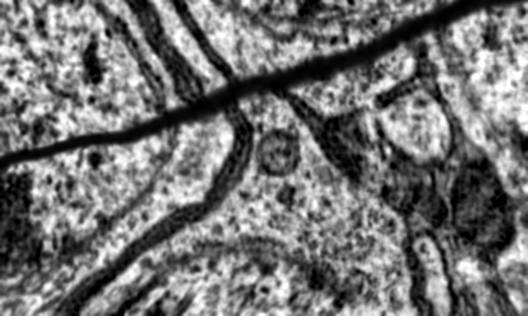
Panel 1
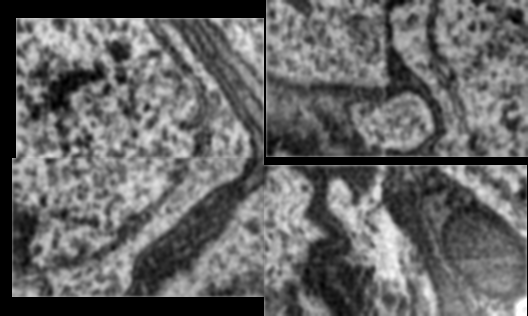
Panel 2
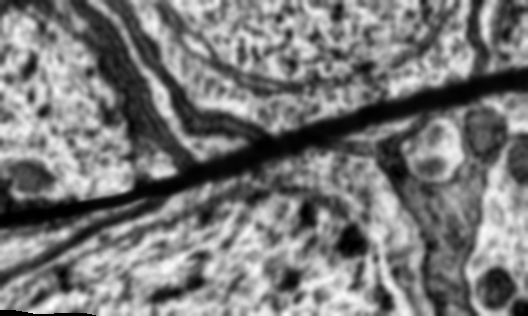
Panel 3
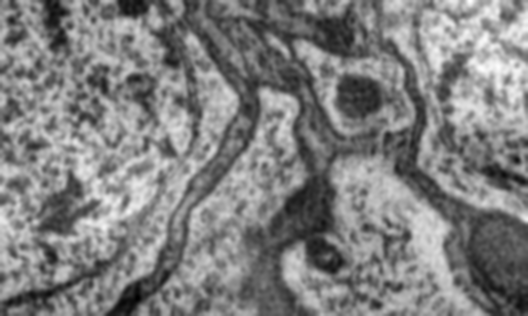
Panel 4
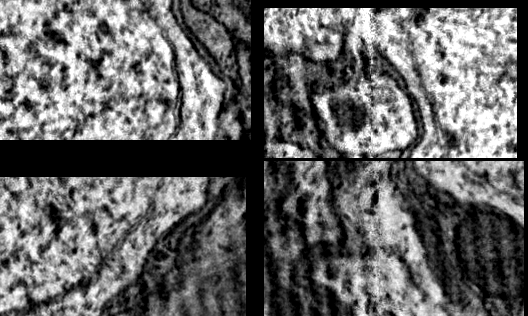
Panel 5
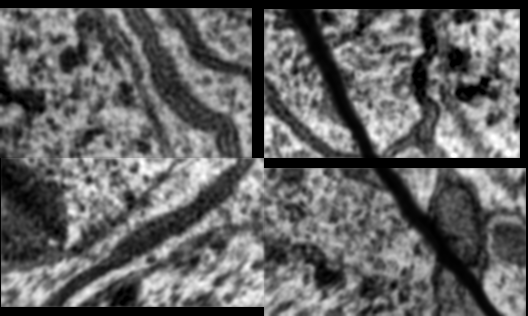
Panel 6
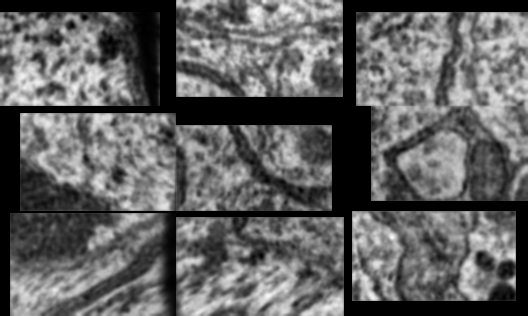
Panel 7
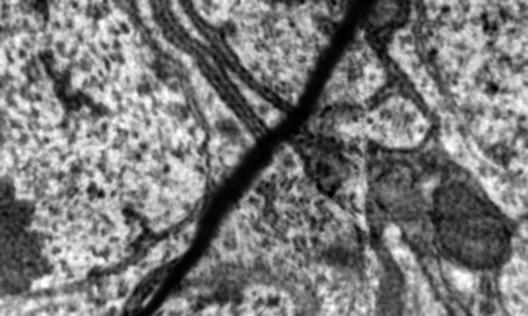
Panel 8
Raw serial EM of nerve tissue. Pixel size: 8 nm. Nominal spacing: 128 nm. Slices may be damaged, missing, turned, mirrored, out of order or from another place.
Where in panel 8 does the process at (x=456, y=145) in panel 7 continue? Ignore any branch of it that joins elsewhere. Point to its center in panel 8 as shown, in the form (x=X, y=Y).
(x=398, y=125)

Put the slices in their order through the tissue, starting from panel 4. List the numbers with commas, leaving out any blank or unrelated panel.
4, 5, 2, 8, 1, 6, 7, 3

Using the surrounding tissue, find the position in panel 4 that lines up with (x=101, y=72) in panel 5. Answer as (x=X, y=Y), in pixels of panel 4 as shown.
(x=115, y=91)

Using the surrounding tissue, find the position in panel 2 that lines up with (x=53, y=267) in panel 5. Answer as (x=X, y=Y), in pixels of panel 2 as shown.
(x=82, y=230)

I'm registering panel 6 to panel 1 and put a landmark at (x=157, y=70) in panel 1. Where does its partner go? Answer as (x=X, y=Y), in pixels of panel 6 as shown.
(x=150, y=51)

